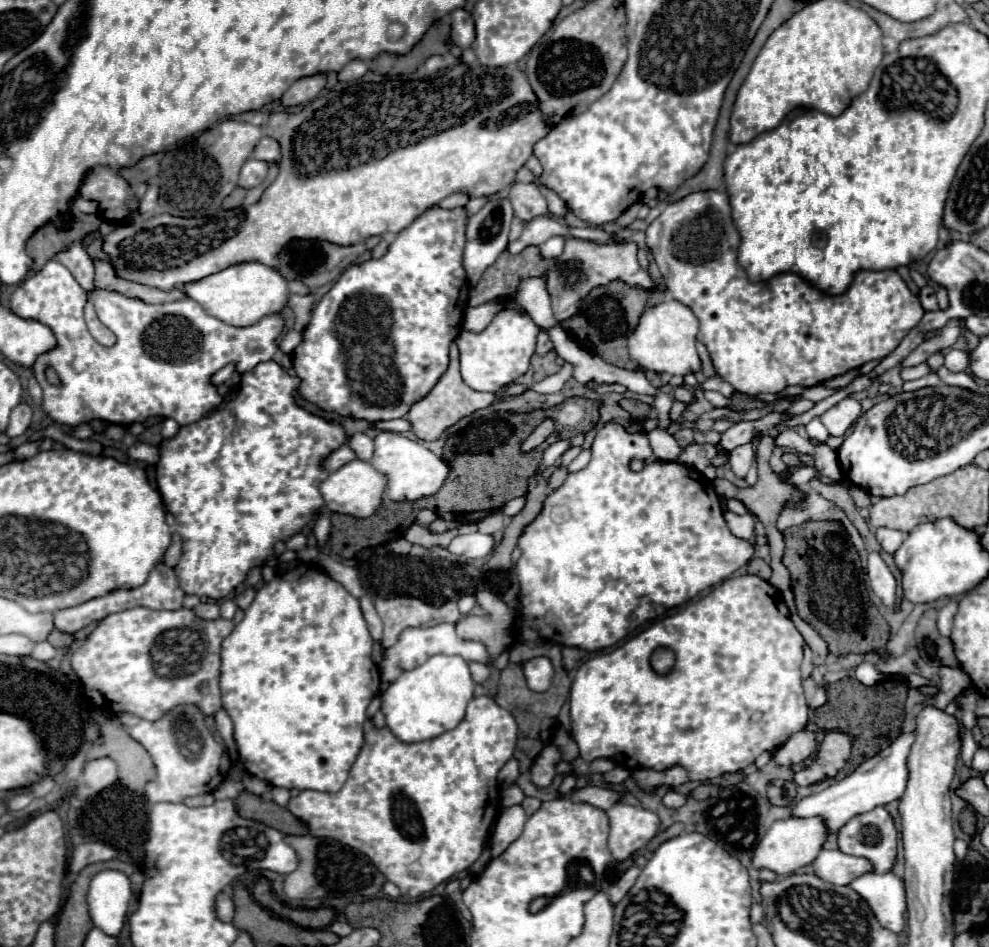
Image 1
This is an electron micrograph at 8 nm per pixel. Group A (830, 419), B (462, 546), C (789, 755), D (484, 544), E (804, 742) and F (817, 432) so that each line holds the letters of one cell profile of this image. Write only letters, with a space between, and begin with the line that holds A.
A
B D
C E
F

